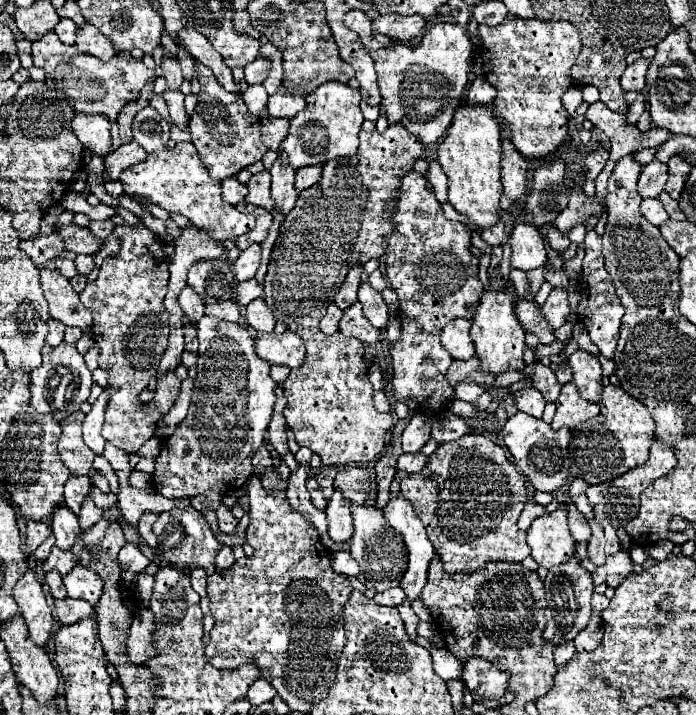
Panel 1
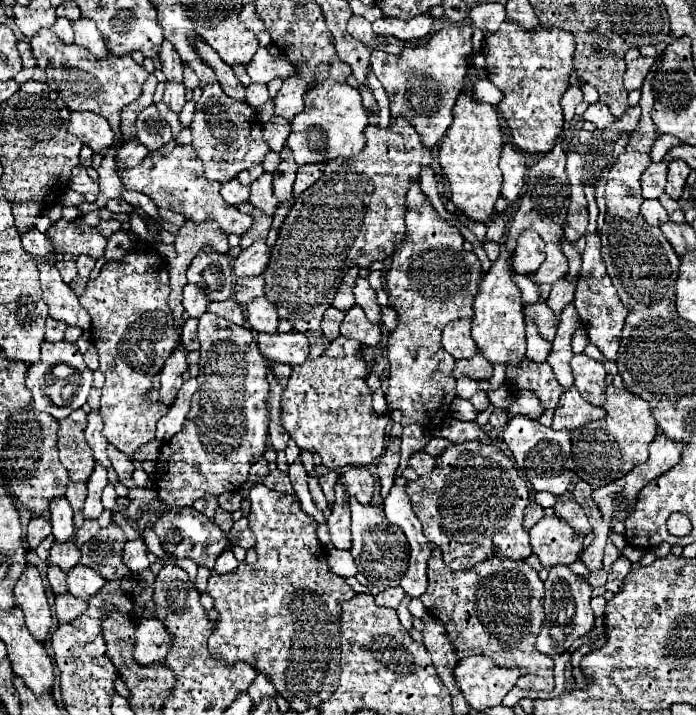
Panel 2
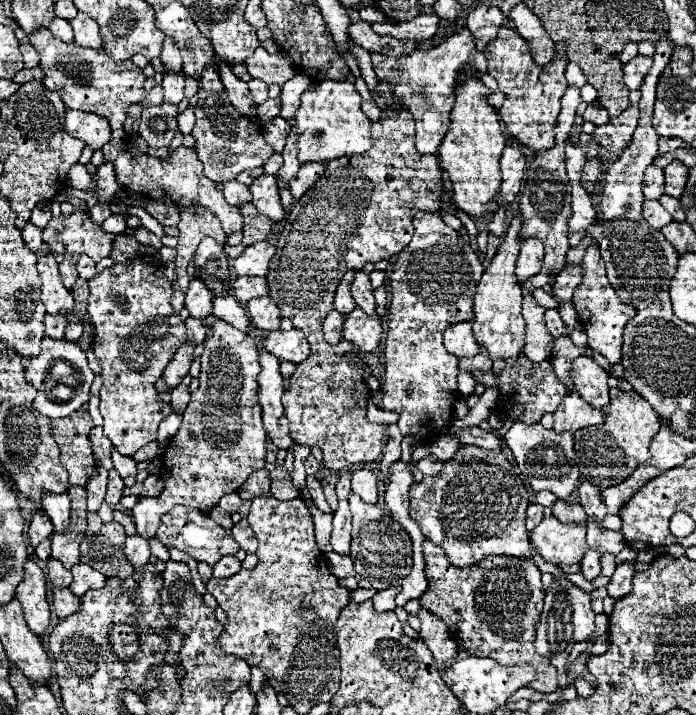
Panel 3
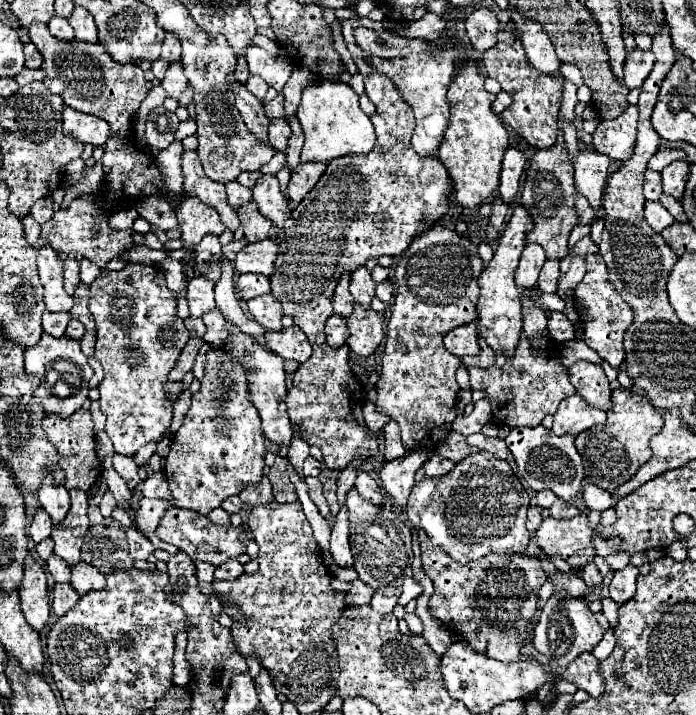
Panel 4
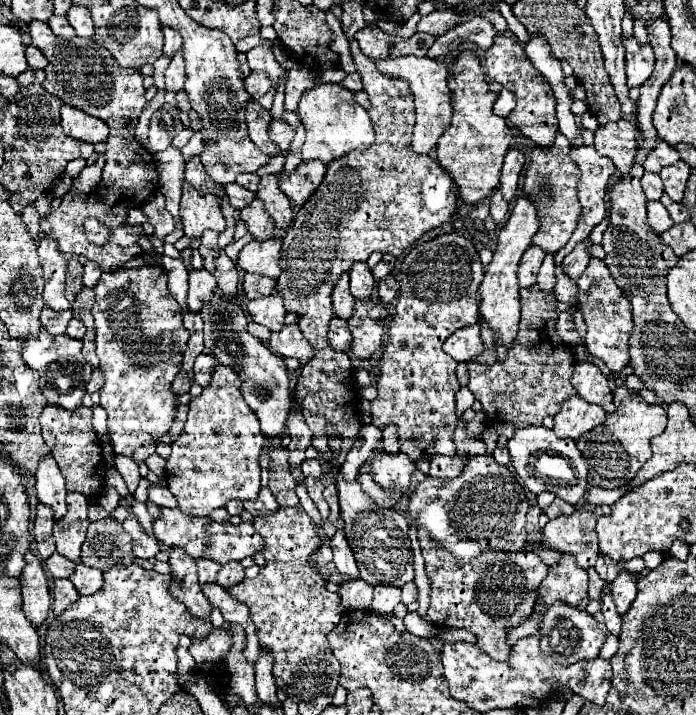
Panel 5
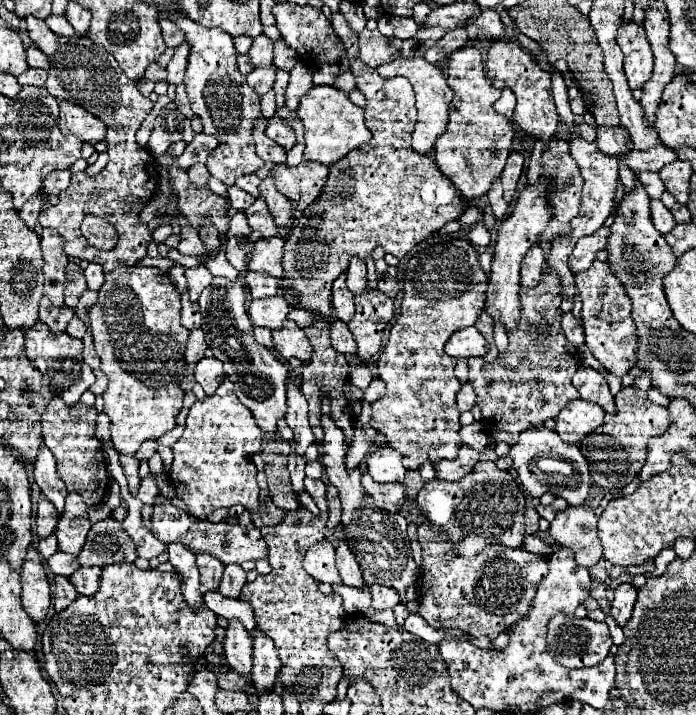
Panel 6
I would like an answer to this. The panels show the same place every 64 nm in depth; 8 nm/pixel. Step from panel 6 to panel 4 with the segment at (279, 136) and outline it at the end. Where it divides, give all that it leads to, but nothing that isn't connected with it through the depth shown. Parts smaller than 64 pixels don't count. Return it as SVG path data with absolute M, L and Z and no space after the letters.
M286 118L272 120L268 126L268 142L270 142L270 146L274 146L276 152L286 152L290 134L292 134L292 130L290 130Z

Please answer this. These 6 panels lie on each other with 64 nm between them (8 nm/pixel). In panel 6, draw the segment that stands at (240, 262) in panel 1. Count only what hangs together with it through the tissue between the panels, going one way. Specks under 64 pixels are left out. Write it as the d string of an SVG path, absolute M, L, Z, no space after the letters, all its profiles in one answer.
M282 236L256 240L246 258L246 268L252 272L268 272L270 276L282 278L282 246Z

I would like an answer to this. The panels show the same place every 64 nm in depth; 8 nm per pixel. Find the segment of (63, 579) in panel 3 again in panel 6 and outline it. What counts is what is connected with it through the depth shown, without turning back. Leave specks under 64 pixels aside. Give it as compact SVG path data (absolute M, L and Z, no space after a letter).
M60 550L56 554L52 554L46 562L48 562L50 570L54 574L58 574L58 576L72 576L80 568L80 564L78 564L76 558L72 558L70 554L64 554Z

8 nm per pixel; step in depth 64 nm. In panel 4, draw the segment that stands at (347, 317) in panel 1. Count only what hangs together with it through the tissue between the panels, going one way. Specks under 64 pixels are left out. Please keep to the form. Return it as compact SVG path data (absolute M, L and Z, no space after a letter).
M354 304L354 312L346 318L348 322L348 346L358 356L370 356L384 338L384 324L382 314L370 310L364 310L360 304Z

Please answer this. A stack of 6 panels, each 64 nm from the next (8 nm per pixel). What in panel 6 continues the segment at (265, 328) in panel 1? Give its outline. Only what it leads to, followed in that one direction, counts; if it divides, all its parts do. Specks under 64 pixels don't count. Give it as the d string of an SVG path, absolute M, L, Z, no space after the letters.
M272 296L272 298L262 298L262 300L252 300L248 314L254 326L264 326L270 330L282 328L286 314L290 312L290 306L282 296Z

